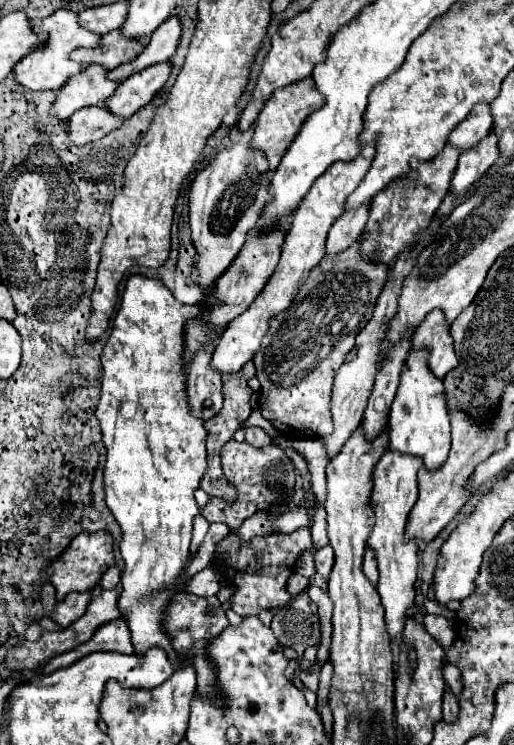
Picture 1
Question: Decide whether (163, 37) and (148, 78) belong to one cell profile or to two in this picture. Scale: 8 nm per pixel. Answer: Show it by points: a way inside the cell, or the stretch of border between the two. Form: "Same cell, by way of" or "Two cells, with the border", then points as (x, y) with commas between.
Two cells, with the border (118, 84), (131, 77), (131, 75), (136, 75), (139, 71), (151, 67), (151, 65), (168, 62)

